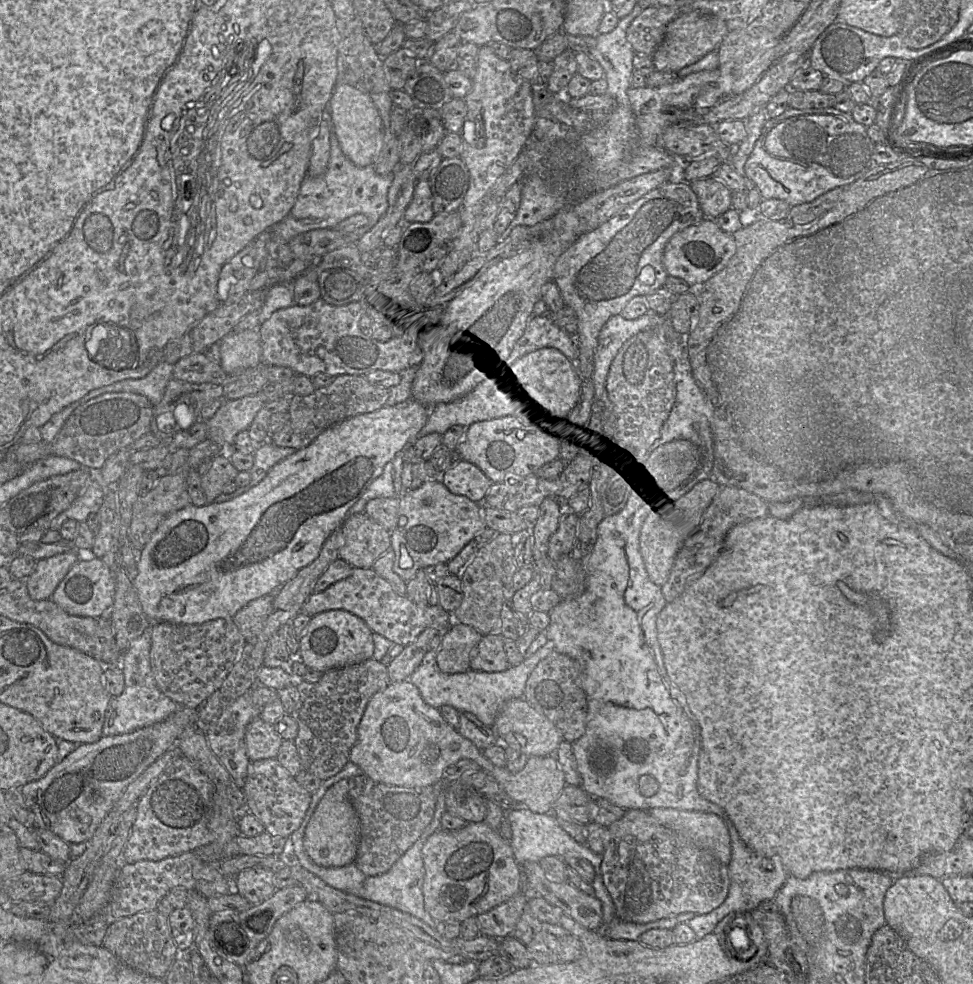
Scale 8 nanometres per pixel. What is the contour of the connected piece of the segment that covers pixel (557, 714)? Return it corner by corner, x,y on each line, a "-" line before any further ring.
552,652
530,674
523,698
536,711
545,715
562,733
565,741
573,743
585,732
587,696
583,689
584,673
576,659

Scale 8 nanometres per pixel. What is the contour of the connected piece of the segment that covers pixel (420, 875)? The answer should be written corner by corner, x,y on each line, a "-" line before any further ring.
444,790
439,796
438,796
438,799
437,799
437,803
436,803
436,809
435,809
435,813
434,813
434,817
431,821
431,823
428,825
428,827
424,830
424,832
422,833
422,835
420,836
420,838
396,861
396,863
392,866
392,868
387,872
387,873
384,873
384,874
381,874
381,875
376,875
376,876
373,876
373,877
367,877
365,882
363,883
362,887
360,888
360,890
358,891
358,894
357,896
358,897
361,897
361,898
364,898
364,899
367,899
367,900
371,900
371,901
374,901
376,903
379,903
379,904
382,904
382,905
385,905
385,906
389,906
389,907
392,907
392,908
395,908
395,909
398,909
402,912
405,912
405,913
408,913
412,916
415,916
416,918
422,920
423,922
425,922
426,924
432,926
432,927
435,927
435,922
440,922
440,921
435,921
431,915
426,911
425,909
425,906
424,906
424,898
423,898
423,893
422,893
422,886
423,886
423,882
424,882
424,876
425,876
425,869
424,869
424,862
423,862
423,858
422,858
422,849
427,841
427,839
432,835
434,834
437,830
439,829
442,829
441,828
441,819
442,819
442,816
448,812
447,811
447,804
446,804
446,791

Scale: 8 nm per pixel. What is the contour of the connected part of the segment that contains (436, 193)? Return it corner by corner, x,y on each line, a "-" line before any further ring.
461,156
443,158
430,182
435,215
460,211
470,187
470,172

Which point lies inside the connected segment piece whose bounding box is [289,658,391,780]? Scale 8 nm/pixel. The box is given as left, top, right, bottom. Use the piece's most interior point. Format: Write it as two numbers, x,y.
328,713

